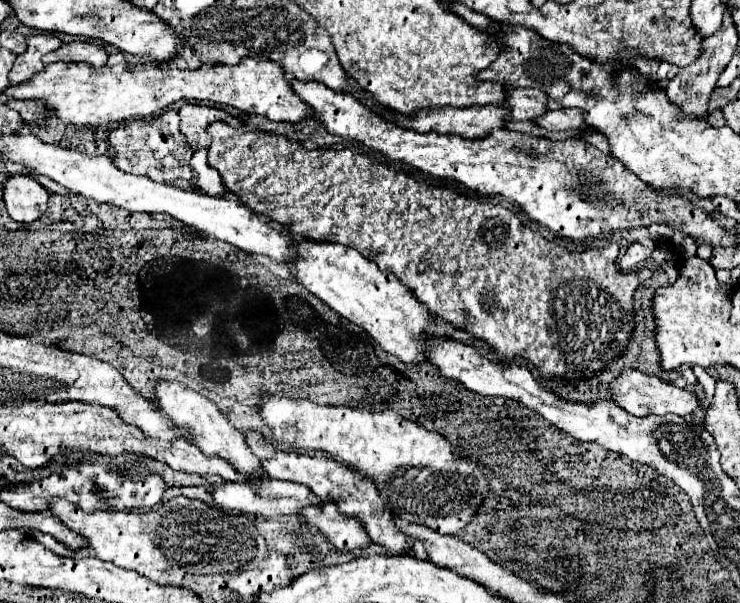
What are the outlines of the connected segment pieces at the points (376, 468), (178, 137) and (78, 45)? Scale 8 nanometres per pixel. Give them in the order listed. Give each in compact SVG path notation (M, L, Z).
M265 396L261 418L273 430L273 438L285 448L325 452L349 468L375 476L381 496L395 516L429 526L439 534L461 534L491 494L491 484L483 470L471 460L463 460L447 438L391 410L377 414L349 406L319 406L301 398Z
M169 110L161 118L151 122L145 120L129 120L109 132L107 138L109 146L115 150L115 166L129 174L143 174L155 182L177 186L181 180L191 180L191 166L189 160L193 150L185 142L185 136L179 130L179 116L177 112Z
M73 41L63 44L57 52L49 54L45 60L47 64L49 62L85 62L93 68L99 68L106 65L108 55L104 48L99 48L89 42Z

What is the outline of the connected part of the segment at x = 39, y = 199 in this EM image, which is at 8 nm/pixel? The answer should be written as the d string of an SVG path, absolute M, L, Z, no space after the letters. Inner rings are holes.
M15 174L5 182L3 198L7 212L15 222L31 224L45 214L49 192L27 174Z

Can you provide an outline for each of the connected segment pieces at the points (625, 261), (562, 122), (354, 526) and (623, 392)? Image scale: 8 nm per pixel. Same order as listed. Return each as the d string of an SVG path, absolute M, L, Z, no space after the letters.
M647 238L647 242L635 242L635 244L631 244L625 250L623 258L621 258L621 268L623 270L633 270L637 264L645 262L647 258L651 258L651 254L653 254L656 246L657 242L653 238Z
M565 108L555 112L549 110L541 118L535 118L533 122L545 130L567 130L567 128L583 126L583 116L581 116L581 110L577 108Z
M323 502L321 508L313 506L313 510L303 510L301 518L319 528L341 552L353 552L355 548L363 548L371 542L361 522L339 514L333 502Z
M633 368L623 370L613 382L611 382L611 400L625 408L629 414L635 416L649 416L649 414L677 414L677 416L689 416L697 408L697 396L685 388L677 388L673 384L661 382L661 378L645 376L643 372L637 372Z

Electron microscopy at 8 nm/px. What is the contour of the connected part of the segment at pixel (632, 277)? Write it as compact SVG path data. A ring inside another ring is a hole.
M215 122L209 126L209 136L213 138L211 146L209 146L209 166L215 168L227 190L231 190L233 194L239 196L239 200L251 208L257 214L267 216L269 220L281 224L283 228L287 228L291 234L301 234L307 240L313 242L337 242L337 244L345 244L355 248L359 254L363 254L367 260L375 262L379 268L387 268L391 270L397 278L401 278L401 282L405 282L409 288L415 290L417 298L437 316L441 316L443 320L455 324L457 328L475 334L477 338L485 340L495 354L499 356L501 362L511 360L511 358L527 358L529 362L533 362L539 370L543 380L549 378L549 374L561 374L561 378L585 378L585 374L597 374L597 370L605 370L605 366L609 362L613 362L617 358L617 354L629 344L631 340L631 332L633 332L633 290L651 278L651 270L643 268L639 272L621 272L615 264L617 254L619 254L619 246L617 244L609 244L607 248L589 248L585 252L563 252L563 250L553 250L551 242L547 242L541 234L529 230L527 226L523 226L519 222L519 218L509 212L507 208L501 206L491 206L491 204L481 204L473 198L465 198L449 188L443 186L431 186L431 184L421 184L415 182L413 178L409 178L403 172L395 172L393 168L373 162L369 156L353 152L349 148L345 150L293 150L291 144L285 140L283 144L279 142L279 138L269 136L265 132L255 132L255 130L241 130L241 128L231 128L225 122Z

